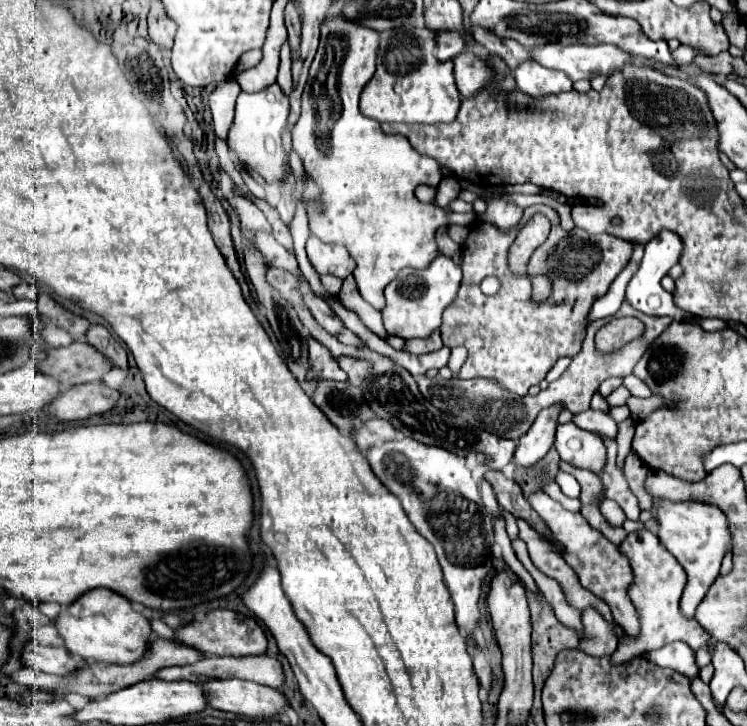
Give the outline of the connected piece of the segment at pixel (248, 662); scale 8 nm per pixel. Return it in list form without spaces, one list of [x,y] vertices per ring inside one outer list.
[[[203,655],[199,661],[191,663],[191,665],[181,665],[181,667],[165,667],[159,673],[153,675],[155,679],[161,681],[191,681],[191,683],[207,683],[211,679],[247,679],[247,681],[255,681],[261,685],[269,685],[269,687],[281,687],[283,683],[283,669],[281,663],[273,657],[267,655],[255,655],[255,657],[211,657],[211,655]]]

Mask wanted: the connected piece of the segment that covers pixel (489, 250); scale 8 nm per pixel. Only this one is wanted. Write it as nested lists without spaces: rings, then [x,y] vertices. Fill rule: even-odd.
[[[477,221],[469,229],[469,235],[461,245],[461,249],[463,249],[463,265],[461,265],[463,283],[461,283],[455,303],[451,307],[447,307],[447,311],[443,313],[441,339],[443,339],[443,345],[447,345],[449,349],[465,347],[469,351],[469,355],[459,371],[461,379],[475,379],[475,377],[491,379],[491,381],[497,381],[509,393],[523,397],[523,395],[527,395],[527,389],[531,385],[539,385],[545,379],[545,375],[553,369],[553,365],[561,357],[575,357],[579,353],[587,332],[587,313],[589,313],[593,301],[597,297],[603,297],[607,293],[609,285],[613,283],[613,279],[625,269],[625,265],[629,263],[629,259],[633,255],[633,245],[627,243],[625,239],[619,239],[609,233],[593,235],[579,227],[565,231],[559,227],[559,223],[553,223],[547,241],[543,245],[539,245],[529,259],[529,275],[517,277],[509,269],[509,261],[507,261],[509,247],[513,245],[515,237],[517,237],[517,229],[513,229],[509,233],[501,233],[497,227],[493,227],[491,223],[485,223],[485,221]],[[487,275],[495,275],[501,281],[501,291],[493,297],[483,295],[479,289],[479,283]],[[535,275],[547,275],[551,281],[551,295],[541,305],[535,305],[535,301],[531,297],[531,293],[533,293],[531,277],[535,277]]]

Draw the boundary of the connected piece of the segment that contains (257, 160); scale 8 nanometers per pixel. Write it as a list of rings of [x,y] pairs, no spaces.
[[[269,85],[257,93],[245,93],[237,97],[235,121],[227,135],[229,151],[237,157],[237,165],[245,171],[257,173],[267,185],[281,185],[283,181],[295,181],[291,167],[287,165],[287,153],[283,149],[283,127],[289,119],[289,99],[283,95],[281,87]]]

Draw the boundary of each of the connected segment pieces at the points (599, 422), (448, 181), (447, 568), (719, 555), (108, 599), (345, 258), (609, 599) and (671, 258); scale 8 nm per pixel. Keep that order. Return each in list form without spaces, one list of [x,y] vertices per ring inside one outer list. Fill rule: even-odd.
[[[587,409],[587,411],[583,411],[583,413],[575,413],[575,415],[573,415],[573,423],[575,423],[577,427],[581,427],[581,429],[605,433],[607,437],[615,437],[615,435],[617,435],[617,423],[615,423],[605,411]]]
[[[443,177],[441,183],[439,183],[439,187],[437,187],[435,205],[445,209],[453,199],[457,199],[459,191],[461,191],[461,185],[459,185],[459,181],[455,177]]]
[[[403,439],[403,441],[387,441],[387,443],[383,443],[383,445],[375,445],[375,447],[371,447],[371,449],[367,449],[367,453],[365,453],[365,457],[367,457],[367,461],[369,461],[369,465],[371,465],[371,469],[373,469],[373,473],[379,477],[379,481],[393,493],[393,495],[397,495],[399,499],[401,499],[401,505],[403,505],[403,509],[407,511],[407,515],[409,515],[409,519],[411,519],[411,523],[417,527],[417,531],[429,541],[429,543],[433,543],[433,547],[435,547],[435,551],[437,551],[437,559],[439,559],[439,563],[441,563],[441,567],[443,567],[443,577],[445,577],[445,585],[447,585],[447,589],[449,589],[449,595],[451,595],[451,599],[453,599],[453,605],[455,605],[455,619],[457,619],[457,627],[465,633],[465,639],[467,639],[467,645],[469,645],[469,649],[475,649],[477,647],[477,633],[481,631],[479,629],[479,621],[481,621],[481,611],[479,611],[479,599],[481,599],[481,589],[483,589],[483,581],[485,581],[485,577],[489,575],[489,571],[491,571],[491,567],[493,567],[493,523],[491,523],[491,513],[489,513],[489,517],[487,517],[487,513],[485,513],[485,505],[483,505],[483,501],[481,501],[481,493],[479,493],[479,487],[477,487],[477,483],[475,483],[475,479],[471,477],[471,471],[467,469],[467,465],[465,465],[465,461],[461,459],[461,457],[457,457],[457,455],[453,455],[453,453],[449,453],[449,451],[443,451],[441,447],[431,447],[431,445],[423,445],[423,443],[419,443],[419,441],[415,441],[415,439]],[[449,495],[461,495],[463,497],[463,509],[461,509],[461,513],[457,513],[457,521],[455,521],[455,517],[451,517],[451,513],[455,513],[455,511],[451,511],[449,507],[457,507],[457,505],[453,505],[453,499],[449,499]]]
[[[653,499],[653,513],[659,523],[657,537],[663,541],[667,551],[679,561],[679,565],[687,573],[687,585],[681,597],[681,613],[683,617],[693,619],[699,601],[703,601],[711,583],[719,575],[719,567],[725,551],[731,549],[731,533],[727,519],[715,505],[695,499],[689,501]]]
[[[101,587],[83,593],[71,605],[63,607],[53,625],[69,653],[83,657],[85,661],[107,663],[135,663],[135,659],[141,659],[151,633],[149,621],[133,609],[129,599]]]
[[[315,235],[307,239],[307,257],[319,275],[331,273],[335,277],[345,279],[355,271],[355,261],[351,253],[343,245],[327,245],[319,241]]]
[[[543,491],[531,493],[527,497],[527,501],[537,511],[537,515],[545,521],[545,525],[551,533],[551,539],[563,549],[563,559],[579,575],[581,585],[585,589],[589,589],[591,593],[595,593],[597,597],[601,597],[611,607],[615,621],[625,629],[625,633],[629,637],[637,637],[639,635],[639,615],[627,593],[633,583],[633,571],[631,571],[629,559],[619,551],[619,545],[611,543],[601,531],[593,529],[581,513],[567,511],[559,501],[551,499]]]
[[[661,231],[659,237],[655,237],[653,241],[649,241],[645,245],[645,255],[643,255],[643,259],[639,263],[639,269],[631,277],[631,281],[627,285],[627,291],[625,291],[625,301],[631,307],[635,307],[635,309],[639,309],[639,311],[643,311],[647,315],[669,315],[675,321],[695,321],[693,315],[687,315],[685,311],[675,307],[675,303],[671,303],[671,293],[667,293],[661,287],[661,279],[679,261],[681,249],[683,249],[683,243],[681,243],[679,235],[671,233],[671,231]]]

